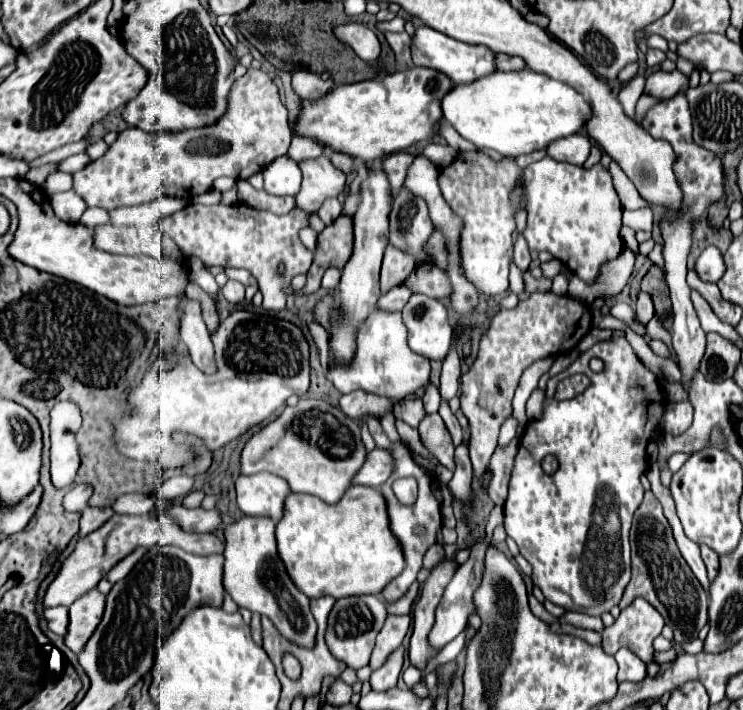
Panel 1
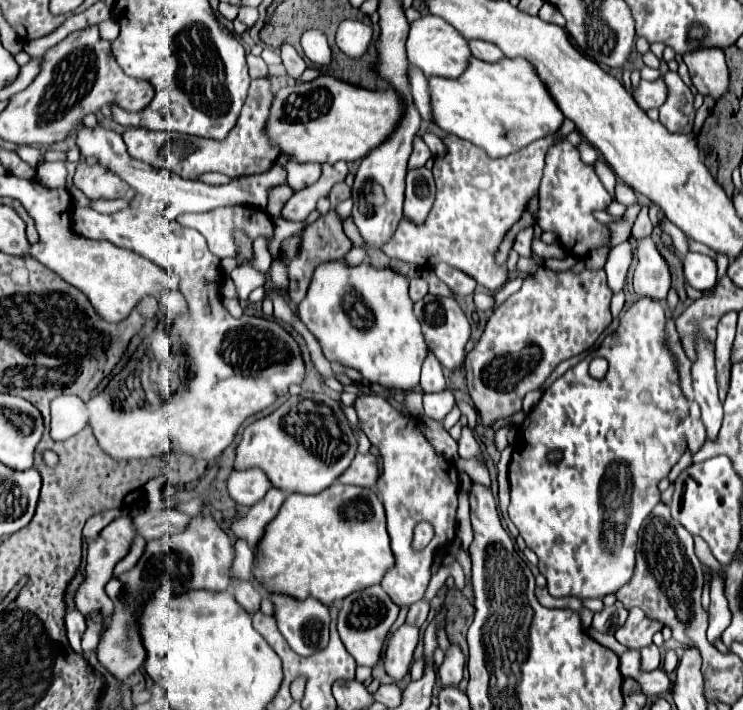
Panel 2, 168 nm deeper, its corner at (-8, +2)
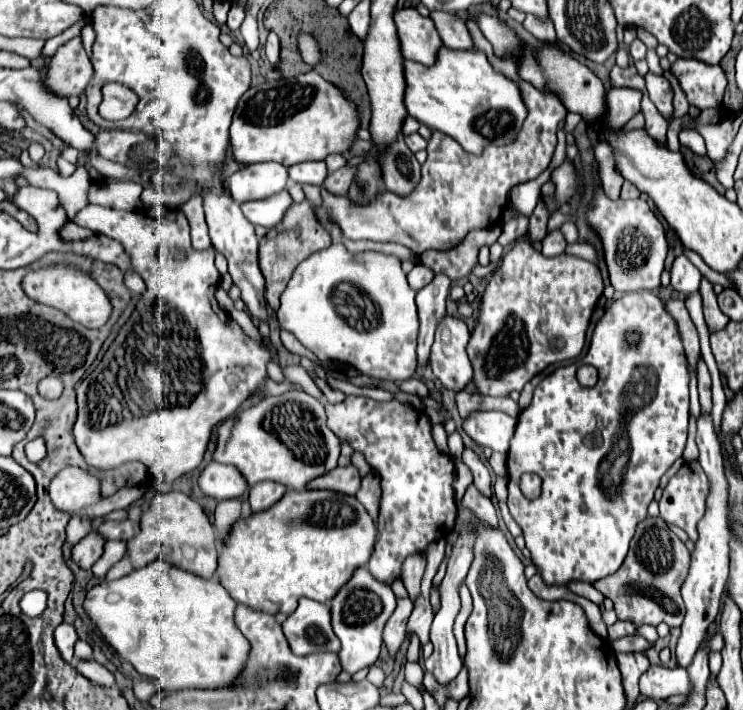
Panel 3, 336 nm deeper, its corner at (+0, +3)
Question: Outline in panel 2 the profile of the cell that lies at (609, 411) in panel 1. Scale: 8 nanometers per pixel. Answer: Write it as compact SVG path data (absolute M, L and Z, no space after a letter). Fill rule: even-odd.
M640 298L628 310L624 312L620 326L614 334L606 336L602 344L592 350L580 364L570 368L564 376L560 376L542 396L542 400L532 408L532 412L526 416L526 420L518 426L516 432L516 442L514 442L514 452L512 452L512 462L510 462L510 506L508 514L510 520L516 524L520 536L524 538L526 546L536 552L538 556L538 570L540 574L548 580L548 592L556 598L562 596L576 596L576 598L604 598L608 594L614 594L620 590L620 586L628 584L634 572L634 552L636 552L636 540L638 540L638 530L644 522L644 518L654 510L654 506L660 502L660 492L658 492L658 482L668 476L670 468L680 460L682 452L686 450L686 426L690 422L690 412L688 406L690 402L684 398L678 382L678 372L676 372L676 362L672 352L664 344L664 324L666 324L666 312L664 306L652 298ZM602 356L608 360L608 372L602 380L596 380L588 374L588 364L592 358ZM550 450L560 450L564 454L562 462L550 464L546 460L546 452Z

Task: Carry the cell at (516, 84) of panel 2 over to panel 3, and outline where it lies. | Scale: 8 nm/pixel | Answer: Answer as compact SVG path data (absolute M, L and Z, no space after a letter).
M440 47L432 67L404 61L404 107L422 125L456 139L468 153L482 153L486 145L506 145L516 139L528 109L518 85L498 73L482 51Z

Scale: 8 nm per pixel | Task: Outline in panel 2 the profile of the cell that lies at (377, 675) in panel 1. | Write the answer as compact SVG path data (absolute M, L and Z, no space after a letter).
M402 624L394 632L394 636L388 644L386 662L384 662L384 670L392 680L400 682L408 674L416 644L418 644L418 628L416 626Z

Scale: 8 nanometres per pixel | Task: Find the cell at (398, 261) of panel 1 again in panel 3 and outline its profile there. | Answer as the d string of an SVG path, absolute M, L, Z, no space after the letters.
M492 3L472 5L472 9L466 9L466 25L472 33L474 49L486 53L488 61L492 61L492 65L496 65L500 73L520 85L524 105L528 105L528 117L520 133L516 135L516 141L502 147L488 145L484 153L472 155L466 153L452 137L434 131L428 141L428 159L422 165L422 179L416 185L416 191L412 191L408 197L400 197L392 191L382 191L376 195L376 201L370 201L368 205L352 205L346 195L330 195L322 187L322 203L314 207L316 217L322 225L340 227L342 235L352 241L370 239L382 243L400 243L412 249L416 255L428 249L450 249L452 245L460 243L468 231L486 229L490 227L490 223L496 223L508 203L508 191L518 183L538 177L548 167L556 147L558 123L566 117L568 111L564 109L556 93L540 91L532 83L520 79L516 53L506 53L504 57L498 57L494 53L490 41L482 37L482 31L478 27L476 17L480 13L496 15L502 21L504 17Z

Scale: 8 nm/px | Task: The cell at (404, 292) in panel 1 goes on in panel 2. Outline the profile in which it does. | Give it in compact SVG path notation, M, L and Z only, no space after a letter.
M412 278L410 280L410 298L414 302L418 302L420 298L424 298L426 292L428 292L428 284L422 278Z

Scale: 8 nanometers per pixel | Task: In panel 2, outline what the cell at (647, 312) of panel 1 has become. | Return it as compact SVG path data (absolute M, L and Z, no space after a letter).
M652 238L636 242L636 258L638 266L634 272L634 292L638 296L666 300L670 290L670 272Z

